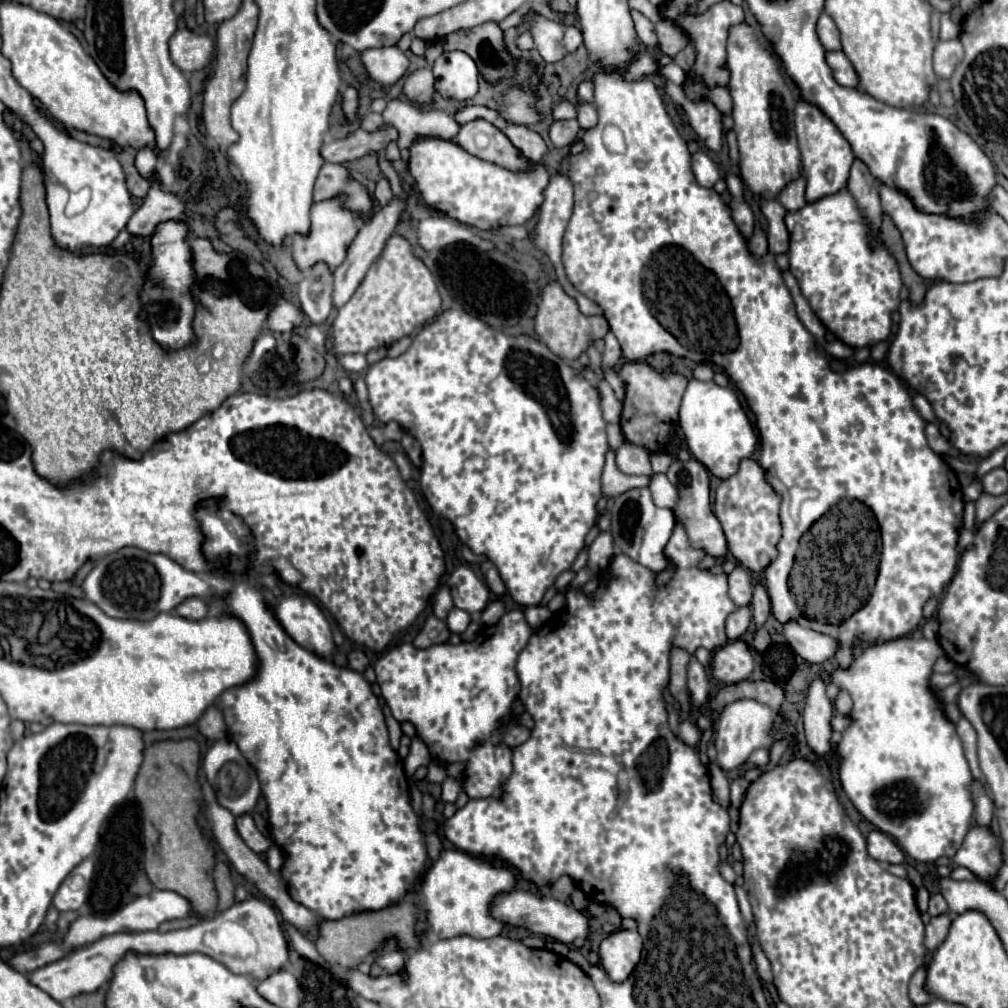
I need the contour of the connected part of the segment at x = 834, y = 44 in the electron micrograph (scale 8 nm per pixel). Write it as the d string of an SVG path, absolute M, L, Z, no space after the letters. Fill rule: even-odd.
M823 12L821 18L819 18L819 24L817 24L817 34L819 34L819 40L821 44L825 46L827 52L833 52L833 50L841 50L841 40L839 40L839 30L835 26L835 22Z

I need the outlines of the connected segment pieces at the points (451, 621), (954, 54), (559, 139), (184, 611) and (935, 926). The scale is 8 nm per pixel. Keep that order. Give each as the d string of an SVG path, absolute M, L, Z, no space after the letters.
M453 608L447 616L447 626L451 632L457 632L457 634L463 634L467 630L467 626L471 624L471 614L465 612L465 610L459 610L459 608Z
M939 40L935 46L935 54L933 54L933 68L937 78L941 80L949 80L951 74L955 72L957 64L963 60L963 44L961 40Z
M559 120L559 122L553 122L551 124L551 142L557 146L557 148L565 148L565 146L571 146L577 136L579 136L579 122L577 120Z
M187 598L183 600L177 608L175 608L175 614L177 616L183 616L183 618L189 618L189 620L201 620L205 618L209 612L209 606L207 606L207 600L203 598Z
M941 914L937 918L931 918L931 922L925 928L925 942L923 942L927 952L935 952L939 948L939 944L947 936L949 926L951 926L951 916L949 914Z

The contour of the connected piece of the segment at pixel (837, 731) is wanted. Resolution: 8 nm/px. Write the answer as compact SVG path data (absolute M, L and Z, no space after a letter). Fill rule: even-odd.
M835 714L831 724L833 724L833 744L837 744L841 740L841 732L851 724L851 718L849 716L845 718L845 714Z

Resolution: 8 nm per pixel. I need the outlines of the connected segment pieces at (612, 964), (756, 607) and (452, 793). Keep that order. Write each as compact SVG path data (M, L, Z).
M617 930L599 946L601 966L613 982L623 982L637 966L643 950L643 940L637 930Z
M759 584L753 592L753 600L751 600L751 608L753 608L753 622L757 624L757 628L761 628L767 620L767 616L771 614L771 602L767 596L767 590Z
M445 778L445 782L443 782L443 794L441 794L443 802L455 802L459 792L461 792L461 782L453 780L453 778Z

